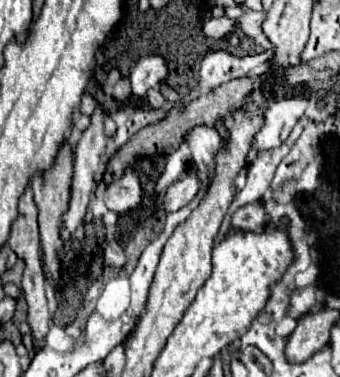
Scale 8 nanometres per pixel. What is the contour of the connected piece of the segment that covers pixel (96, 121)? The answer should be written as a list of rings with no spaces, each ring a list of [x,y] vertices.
[[[98,105],[96,111],[90,117],[90,127],[80,135],[80,141],[76,145],[74,177],[72,177],[72,187],[70,187],[70,203],[68,203],[68,209],[62,213],[62,221],[60,221],[60,239],[62,239],[62,243],[66,243],[70,239],[70,235],[72,235],[72,231],[76,231],[76,227],[82,223],[90,191],[94,189],[94,173],[96,173],[98,161],[100,161],[100,157],[102,157],[102,153],[106,149],[106,135],[104,135],[104,125],[102,125],[104,115],[106,115],[104,109]]]

